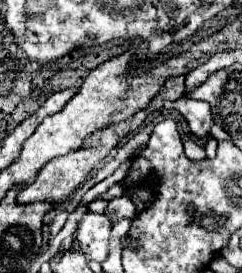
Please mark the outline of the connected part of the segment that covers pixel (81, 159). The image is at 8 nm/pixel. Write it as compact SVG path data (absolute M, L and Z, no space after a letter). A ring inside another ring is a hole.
M183 75L171 77L171 79L163 85L163 89L159 91L159 95L155 95L155 97L151 99L151 103L149 103L145 109L137 111L133 117L129 117L129 119L125 119L125 121L121 121L121 123L115 123L115 125L97 129L95 133L91 133L91 137L87 137L87 141L83 141L83 145L81 145L79 151L51 159L51 161L49 161L47 165L43 165L43 169L39 171L35 183L27 185L27 187L19 193L17 201L19 201L19 203L53 201L53 205L57 205L57 203L61 203L63 199L67 199L83 181L87 181L87 177L89 177L89 173L95 169L95 165L97 165L101 159L105 159L105 157L109 155L109 151L111 151L113 147L117 147L123 137L127 137L129 133L135 133L135 131L143 125L143 119L145 119L149 113L161 109L161 103L163 103L165 99L171 99L171 101L173 101L173 99L179 99L179 97L183 95L183 91L185 91L185 85L183 85L183 83L185 83L185 77L183 77ZM163 93L165 93L165 95L163 95Z

